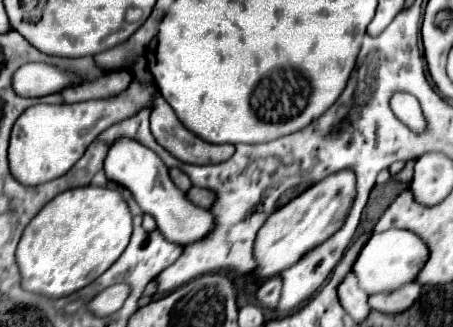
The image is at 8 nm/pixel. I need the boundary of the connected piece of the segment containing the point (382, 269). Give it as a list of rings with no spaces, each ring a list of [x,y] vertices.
[[[386,230],[380,234],[374,232],[354,262],[354,274],[358,276],[358,282],[368,296],[390,294],[400,286],[414,282],[428,258],[430,250],[426,242],[410,230]]]

